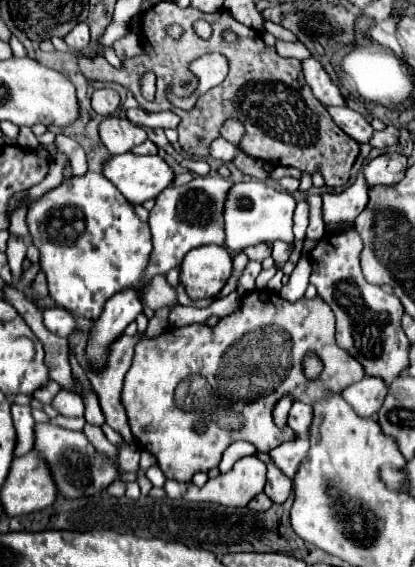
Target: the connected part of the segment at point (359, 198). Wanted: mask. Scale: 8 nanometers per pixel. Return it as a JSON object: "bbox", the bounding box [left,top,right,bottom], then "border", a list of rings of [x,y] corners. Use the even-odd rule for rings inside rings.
{"bbox":[322,172,368,224],"border":[[[360,172],[356,182],[348,186],[344,192],[322,194],[322,218],[326,224],[354,222],[356,216],[366,208],[366,204],[368,204],[368,192]]]}

